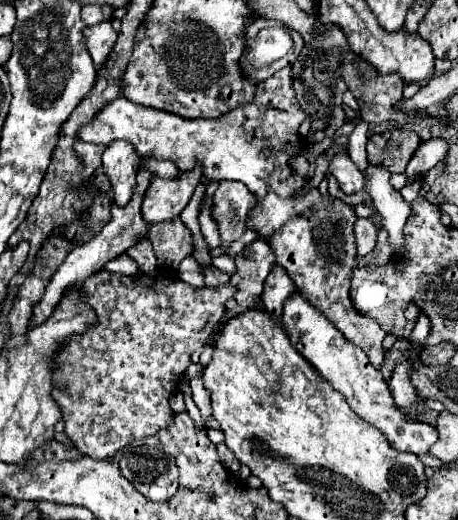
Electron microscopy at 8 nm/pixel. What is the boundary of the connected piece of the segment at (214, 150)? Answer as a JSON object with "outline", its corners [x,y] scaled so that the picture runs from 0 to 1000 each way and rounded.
{"outline":[[[624,129],[563,160],[546,202],[515,206],[476,229],[397,229],[367,213],[336,213],[332,206],[284,198],[275,187],[253,187],[231,198],[192,240],[179,240],[166,263],[223,279],[266,267],[288,275],[310,306],[367,306],[380,310],[393,329],[419,329],[437,317],[441,340],[459,348],[502,344],[546,360],[559,394],[537,417],[537,437],[590,467],[603,506],[624,517],[655,556],[655,567],[694,590],[764,660],[799,675],[808,698],[830,710],[843,683],[834,671],[843,640],[817,613],[786,606],[764,579],[769,517],[782,510],[773,460],[773,429],[782,417],[773,398],[742,383],[707,379],[686,360],[664,375],[642,371],[672,352],[633,321],[633,310],[664,287],[651,244],[672,225],[677,217],[646,198],[633,129]]]}

